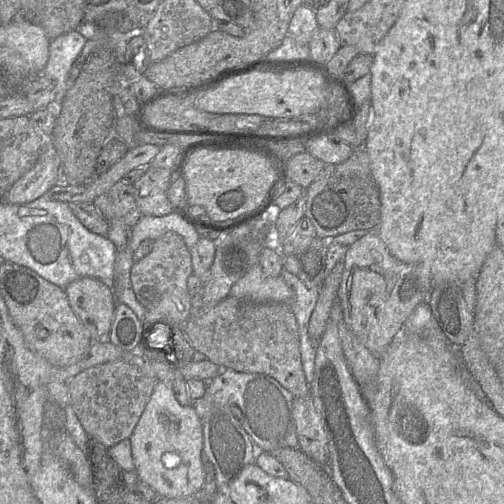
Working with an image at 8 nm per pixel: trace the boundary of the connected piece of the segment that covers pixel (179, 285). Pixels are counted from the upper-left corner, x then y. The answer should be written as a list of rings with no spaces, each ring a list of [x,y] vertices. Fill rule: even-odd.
[[[169,231],[155,240],[149,254],[133,264],[130,279],[135,296],[146,311],[161,314],[161,322],[181,326],[191,315],[187,280],[192,273],[190,249],[180,235]]]

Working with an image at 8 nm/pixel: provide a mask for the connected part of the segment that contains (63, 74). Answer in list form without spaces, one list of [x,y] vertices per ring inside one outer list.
[[[73,30],[56,37],[50,42],[49,59],[43,74],[51,79],[56,87],[55,98],[46,107],[56,118],[68,91],[69,71],[82,52],[86,41],[87,39],[78,30]]]

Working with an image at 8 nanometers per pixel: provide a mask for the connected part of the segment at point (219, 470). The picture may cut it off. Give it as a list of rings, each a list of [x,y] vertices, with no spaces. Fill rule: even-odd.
[[[222,368],[220,374],[208,380],[204,396],[193,401],[203,428],[205,483],[214,481],[217,492],[226,491],[245,466],[255,463],[259,451],[298,448],[293,398],[276,379],[265,374]],[[231,406],[241,409],[242,423],[232,417]]]

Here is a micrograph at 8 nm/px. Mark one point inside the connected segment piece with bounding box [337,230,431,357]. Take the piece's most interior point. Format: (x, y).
(377, 293)

